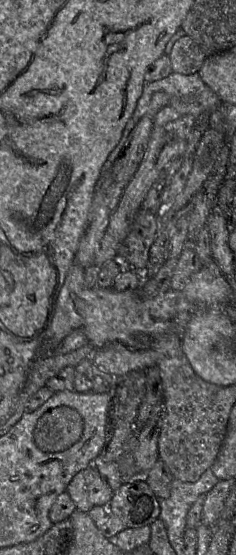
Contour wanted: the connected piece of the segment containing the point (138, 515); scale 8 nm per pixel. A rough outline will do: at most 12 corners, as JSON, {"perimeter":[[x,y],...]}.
{"perimeter":[[146,480],[123,483],[108,510],[127,528],[150,526],[161,502]]}

